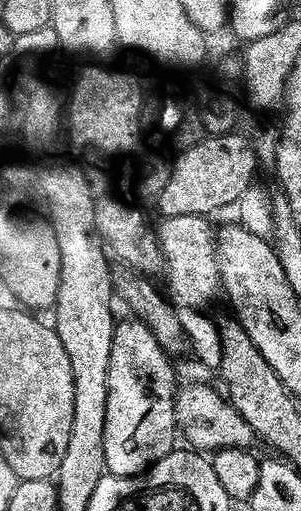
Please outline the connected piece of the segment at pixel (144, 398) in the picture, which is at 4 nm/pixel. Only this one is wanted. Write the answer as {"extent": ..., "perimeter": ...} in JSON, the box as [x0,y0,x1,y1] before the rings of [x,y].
{"extent":[104,318,178,476],"perimeter":[[[129,318],[130,320],[119,319],[114,326],[114,337],[112,338],[112,358],[108,362],[108,414],[104,414],[104,458],[106,459],[106,471],[111,476],[137,476],[140,472],[145,472],[151,464],[154,464],[160,458],[164,458],[175,447],[174,432],[176,436],[176,429],[178,428],[178,415],[174,413],[174,402],[176,399],[176,379],[174,377],[174,360],[161,346],[160,342],[156,340],[156,334],[152,332],[143,320],[137,318]]]}

